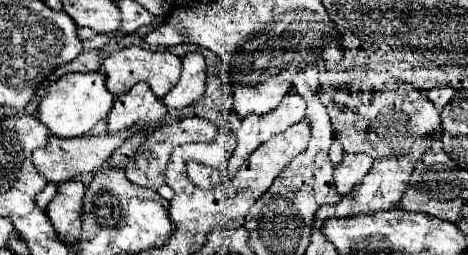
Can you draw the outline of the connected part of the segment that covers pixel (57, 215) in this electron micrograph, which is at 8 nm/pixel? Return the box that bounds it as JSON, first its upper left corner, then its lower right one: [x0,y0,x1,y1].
[47,181,85,239]

